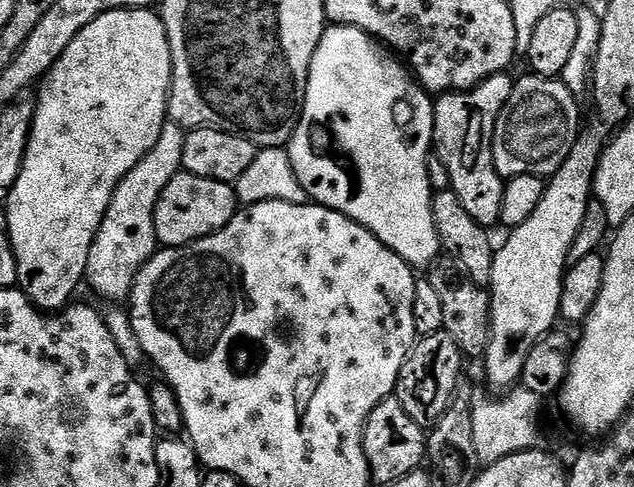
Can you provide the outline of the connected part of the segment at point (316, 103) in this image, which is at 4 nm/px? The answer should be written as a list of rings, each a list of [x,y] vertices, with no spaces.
[[[329,25],[326,26],[323,37],[319,41],[319,49],[315,49],[315,57],[311,61],[309,80],[305,90],[305,104],[301,106],[301,120],[298,121],[295,133],[287,144],[289,160],[295,169],[295,177],[299,177],[299,185],[303,185],[303,189],[312,202],[317,203],[320,207],[326,207],[351,217],[351,221],[363,225],[363,229],[367,229],[372,235],[379,237],[379,241],[383,241],[383,245],[387,245],[387,249],[391,249],[399,257],[403,257],[403,261],[414,269],[420,269],[420,267],[425,269],[438,262],[443,251],[433,216],[435,192],[427,177],[427,161],[433,145],[433,104],[434,100],[431,98],[430,92],[426,91],[416,78],[411,77],[408,66],[396,54],[383,49],[382,44],[359,29]]]

